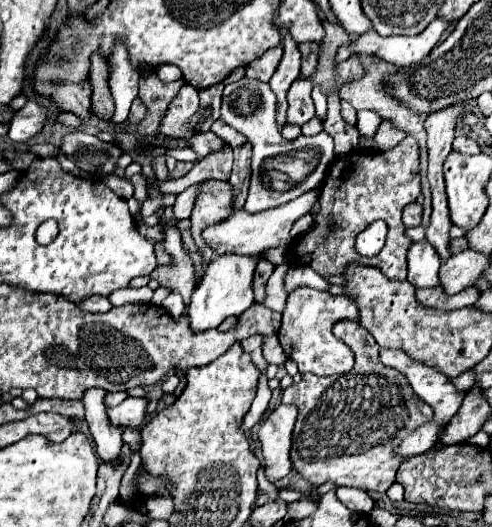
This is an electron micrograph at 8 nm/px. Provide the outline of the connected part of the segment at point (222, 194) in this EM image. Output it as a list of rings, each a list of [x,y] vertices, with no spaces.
[[[207,180],[199,188],[199,196],[195,200],[193,212],[191,212],[191,234],[201,248],[201,256],[209,260],[213,256],[213,250],[209,250],[201,238],[201,232],[205,226],[223,222],[233,212],[231,206],[231,186],[229,182],[221,180]]]

